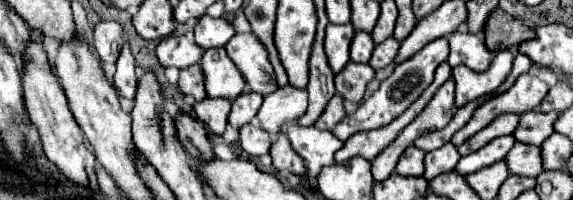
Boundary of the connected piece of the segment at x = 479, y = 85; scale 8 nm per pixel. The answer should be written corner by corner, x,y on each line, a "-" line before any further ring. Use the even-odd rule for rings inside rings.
497,51
491,63
491,69
487,73
475,73
463,65
453,69
453,79
455,79
455,105
463,107
469,101
475,101
481,95
493,93
509,75
513,65
513,53
507,51

